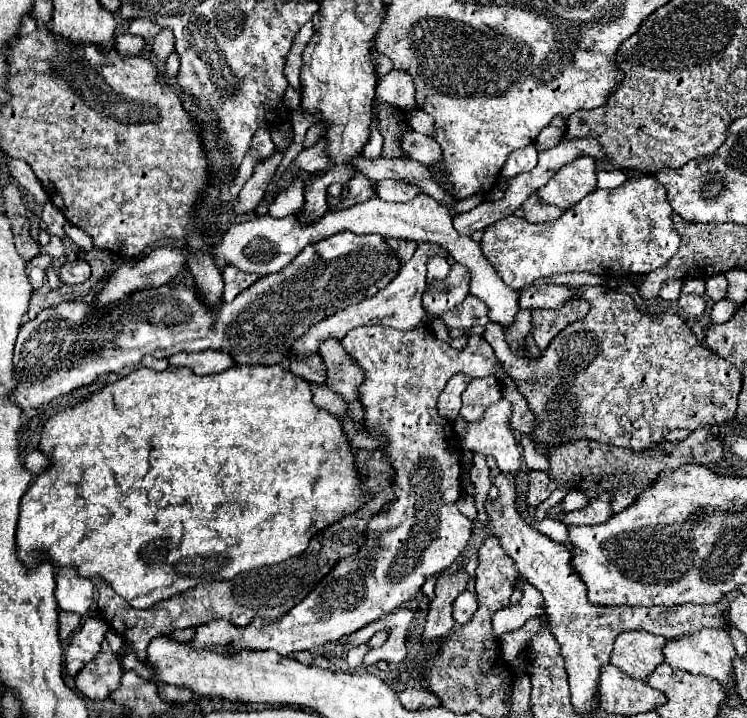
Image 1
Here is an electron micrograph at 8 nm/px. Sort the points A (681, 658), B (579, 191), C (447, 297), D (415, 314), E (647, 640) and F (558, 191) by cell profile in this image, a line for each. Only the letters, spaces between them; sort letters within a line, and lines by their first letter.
A
B F
C
D
E

